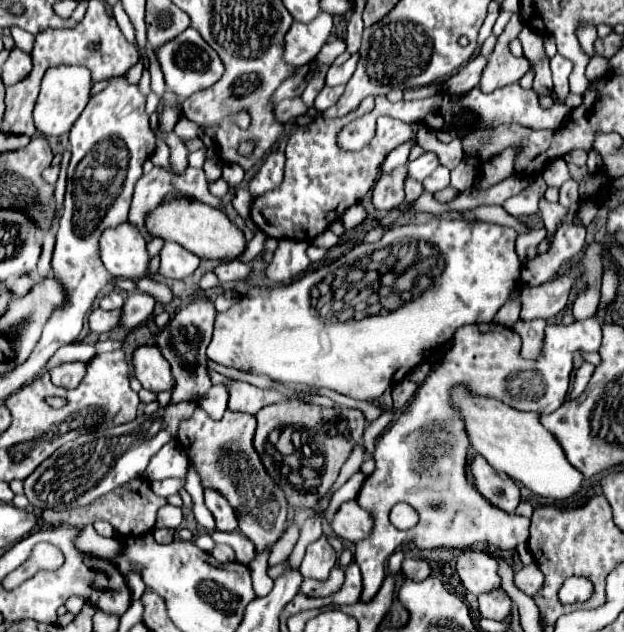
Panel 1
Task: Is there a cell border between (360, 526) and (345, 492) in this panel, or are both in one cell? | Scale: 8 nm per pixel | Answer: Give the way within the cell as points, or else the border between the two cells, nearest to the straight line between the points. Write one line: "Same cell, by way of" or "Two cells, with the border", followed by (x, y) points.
Two cells, with the border (330, 524), (338, 507), (347, 500), (356, 498)

